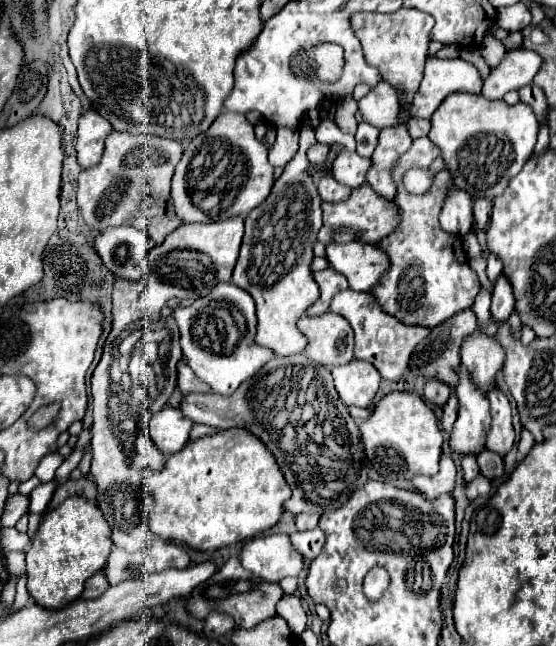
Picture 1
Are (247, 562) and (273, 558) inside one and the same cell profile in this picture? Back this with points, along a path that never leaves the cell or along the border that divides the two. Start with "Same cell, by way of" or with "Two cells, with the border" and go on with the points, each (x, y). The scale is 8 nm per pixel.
Same cell, by way of (259, 553)

